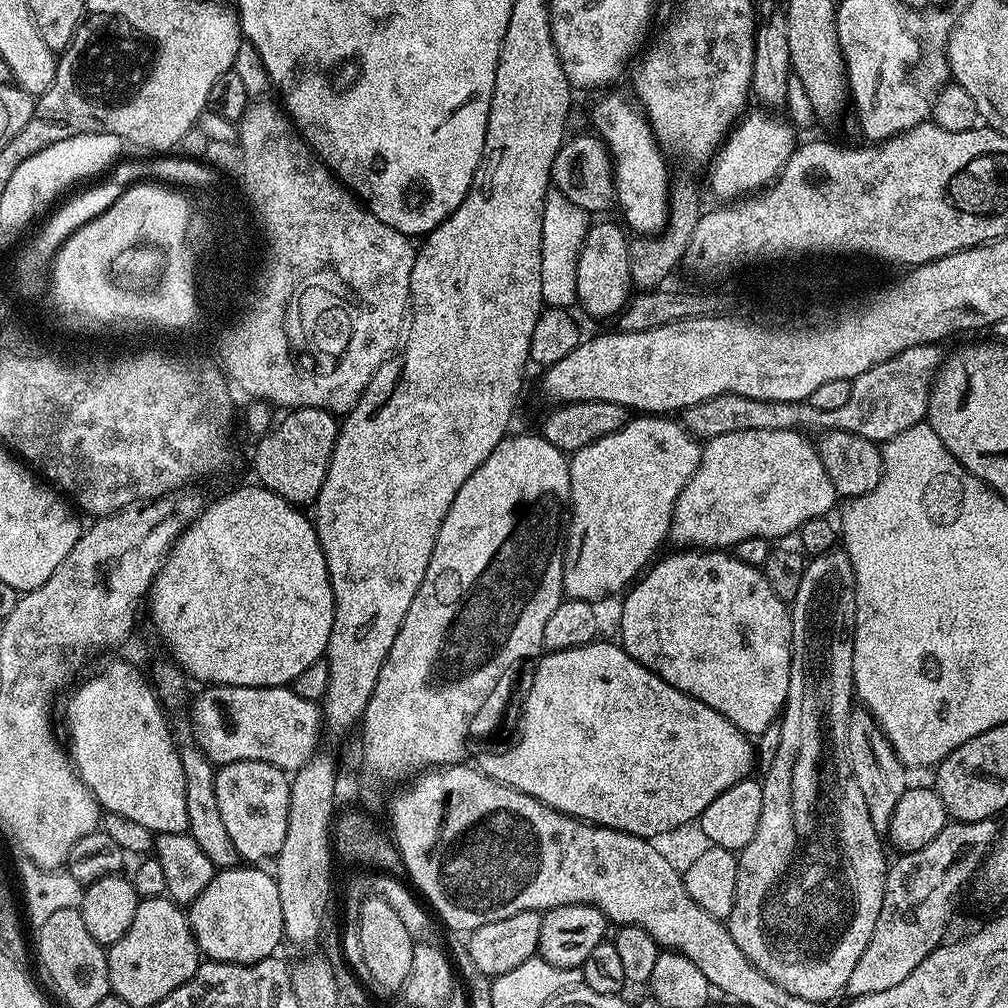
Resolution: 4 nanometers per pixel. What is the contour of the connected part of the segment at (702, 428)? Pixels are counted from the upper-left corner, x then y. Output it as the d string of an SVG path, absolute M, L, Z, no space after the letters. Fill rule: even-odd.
M936 344L910 346L910 350L902 350L902 354L894 354L894 358L866 370L866 374L858 374L855 380L851 381L850 398L838 410L815 409L809 402L802 400L774 402L723 392L714 398L683 409L682 423L693 436L704 442L718 438L718 434L734 434L734 430L809 430L808 428L842 430L865 436L867 440L883 442L894 438L894 434L902 434L902 430L910 430L910 426L921 423L927 417L932 386L942 367L942 356L940 360L938 349Z

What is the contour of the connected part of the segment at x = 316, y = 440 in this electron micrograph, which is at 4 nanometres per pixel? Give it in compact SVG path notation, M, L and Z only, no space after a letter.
M298 408L287 413L284 421L264 433L256 443L256 476L263 487L285 496L297 506L311 505L322 490L322 482L326 482L326 470L330 466L330 458L334 450L336 436L340 433L341 421L327 408Z

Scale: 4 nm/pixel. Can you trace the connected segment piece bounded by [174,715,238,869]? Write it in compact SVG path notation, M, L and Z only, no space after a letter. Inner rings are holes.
M187 715L174 720L174 739L179 745L180 761L186 778L186 814L188 815L188 835L202 846L206 856L217 869L231 868L237 863L238 857L234 842L230 842L230 834L226 831L226 825L222 823L222 814L218 810L218 798L216 797L217 769L208 758L207 752L200 747L194 739L194 729Z

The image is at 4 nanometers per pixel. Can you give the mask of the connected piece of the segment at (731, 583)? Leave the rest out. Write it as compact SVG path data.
M672 550L669 556L661 555L623 593L624 605L620 608L619 643L633 656L639 664L646 666L651 672L657 672L670 686L706 702L718 714L722 714L730 722L738 726L750 738L758 738L770 725L777 723L784 711L784 703L790 690L790 662L792 661L792 614L789 605L770 586L761 569L747 564L728 550Z

